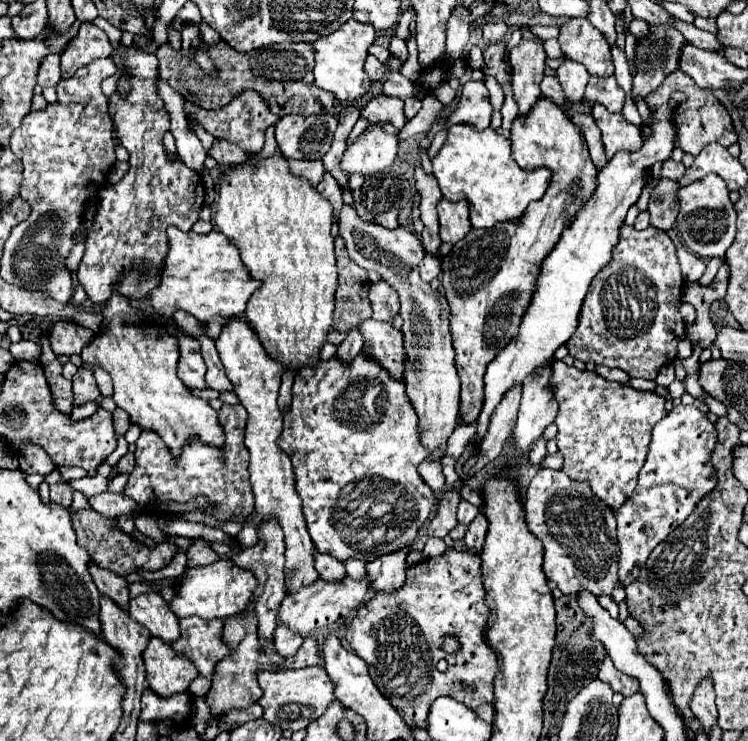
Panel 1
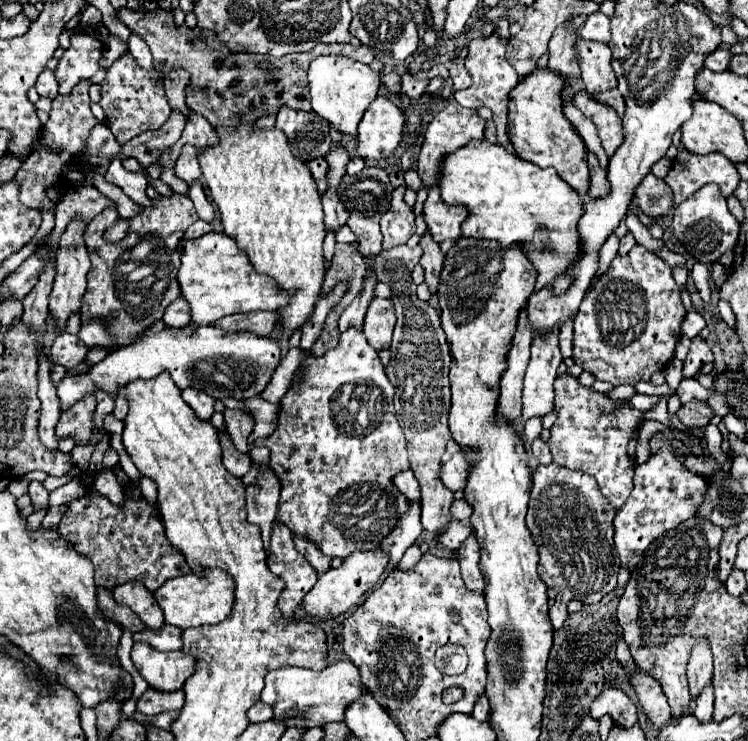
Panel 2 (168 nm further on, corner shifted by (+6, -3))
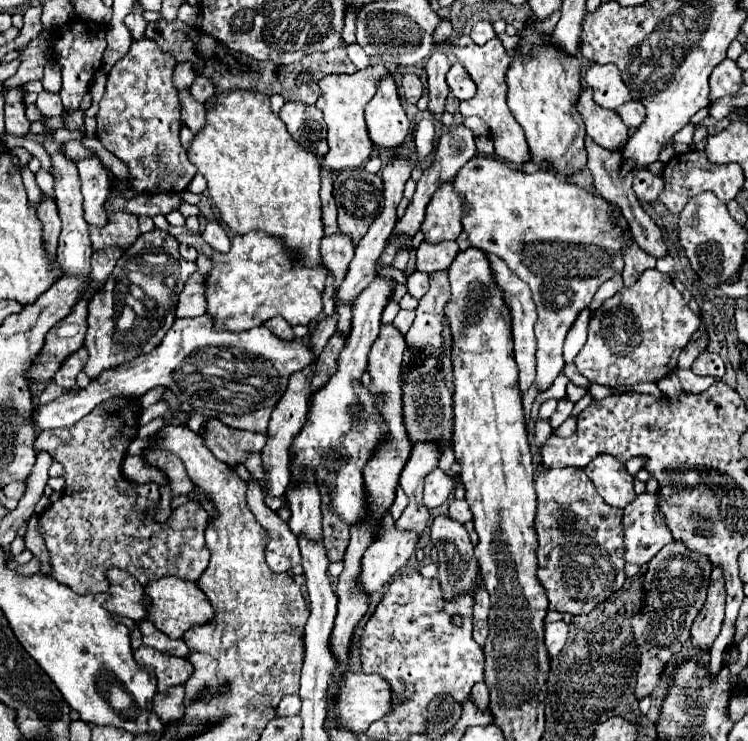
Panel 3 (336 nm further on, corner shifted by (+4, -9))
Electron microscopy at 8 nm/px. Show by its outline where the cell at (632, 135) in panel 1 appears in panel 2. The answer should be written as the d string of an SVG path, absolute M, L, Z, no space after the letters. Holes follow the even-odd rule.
M585 90L575 94L573 104L597 126L605 152L609 156L613 156L613 152L621 146L621 140L623 140L621 118L617 116L617 112L613 112L613 108L609 108L601 102L597 102L595 98L591 98Z

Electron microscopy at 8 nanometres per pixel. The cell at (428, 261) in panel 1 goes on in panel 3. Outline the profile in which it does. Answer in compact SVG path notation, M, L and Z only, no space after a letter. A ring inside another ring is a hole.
M413 272L409 278L407 278L407 292L411 296L415 296L417 300L425 296L425 292L429 290L429 276L425 272Z

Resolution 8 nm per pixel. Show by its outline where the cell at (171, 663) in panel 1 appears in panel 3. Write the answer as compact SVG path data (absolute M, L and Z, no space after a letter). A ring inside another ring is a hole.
M139 646L135 650L133 658L139 666L147 666L155 672L159 692L165 692L173 686L185 684L193 674L193 666L187 662L187 658L177 658L177 656L165 654L155 648Z

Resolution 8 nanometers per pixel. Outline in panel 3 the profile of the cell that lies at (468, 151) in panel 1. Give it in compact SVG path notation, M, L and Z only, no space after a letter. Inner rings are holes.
M475 156L475 158L471 158L469 162L465 162L465 166L459 170L459 174L457 174L453 186L455 186L455 192L459 192L464 198L465 212L461 222L463 229L469 234L471 246L475 246L475 248L479 248L479 250L485 250L485 252L489 252L489 254L495 254L495 256L503 258L503 260L507 262L507 266L509 266L523 282L527 282L529 288L531 288L533 300L535 300L535 304L537 304L537 316L539 316L537 322L535 322L535 336L537 336L537 342L539 342L539 344L537 344L537 376L535 376L535 384L537 384L537 392L541 394L541 392L545 392L545 390L551 388L553 380L561 374L561 370L563 370L563 366L565 366L565 362L563 362L563 342L565 342L565 334L567 334L567 330L571 328L571 324L575 322L577 314L579 314L585 306L589 306L589 302L591 302L595 290L597 290L607 278L611 278L613 272L623 270L621 246L623 246L623 242L625 242L625 238L627 238L627 236L625 236L625 232L627 232L627 222L621 218L621 224L615 224L609 202L605 202L605 200L599 198L599 196L587 194L583 188L579 188L579 186L575 186L575 184L571 184L571 182L567 182L567 180L557 178L551 170L537 170L535 174L529 174L529 172L521 172L521 170L517 170L517 168L515 168L515 170L509 168L503 160L493 158L493 156Z

